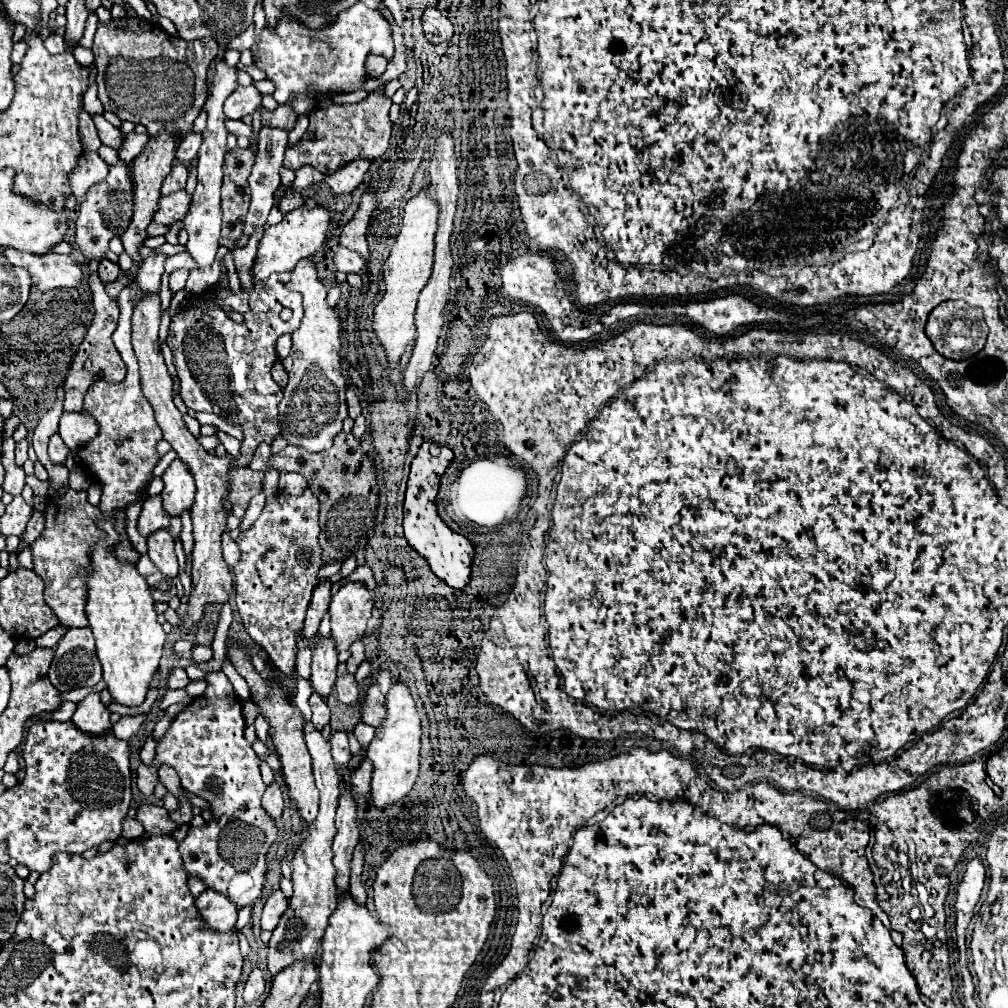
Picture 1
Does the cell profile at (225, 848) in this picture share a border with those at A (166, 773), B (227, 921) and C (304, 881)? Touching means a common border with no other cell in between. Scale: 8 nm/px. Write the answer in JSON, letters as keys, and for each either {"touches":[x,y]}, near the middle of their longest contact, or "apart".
{"A":{"touches":[172,769]},"B":{"touches":[224,895]},"C":"apart"}

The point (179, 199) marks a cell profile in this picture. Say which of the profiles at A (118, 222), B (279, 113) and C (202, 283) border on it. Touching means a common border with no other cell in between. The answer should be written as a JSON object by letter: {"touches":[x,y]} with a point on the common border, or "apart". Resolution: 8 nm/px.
{"A":"apart","B":"apart","C":"apart"}

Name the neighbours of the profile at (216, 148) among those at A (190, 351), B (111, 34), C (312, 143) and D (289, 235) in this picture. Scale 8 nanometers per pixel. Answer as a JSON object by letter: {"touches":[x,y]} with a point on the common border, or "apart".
{"A":"apart","B":{"touches":[207,97]},"C":"apart","D":"apart"}

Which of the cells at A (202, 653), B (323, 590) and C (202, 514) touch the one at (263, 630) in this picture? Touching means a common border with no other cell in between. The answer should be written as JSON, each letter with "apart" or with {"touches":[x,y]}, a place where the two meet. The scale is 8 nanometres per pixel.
{"A":"apart","B":{"touches":[307,607]},"C":{"touches":[233,580]}}

